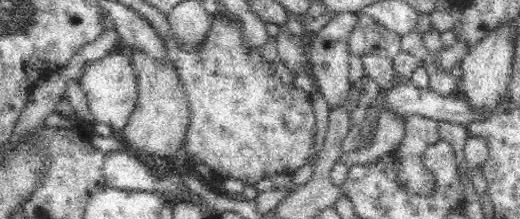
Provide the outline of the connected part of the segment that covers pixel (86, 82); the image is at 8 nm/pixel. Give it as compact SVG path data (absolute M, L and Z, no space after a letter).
M111 52L99 60L87 61L78 84L88 101L94 122L106 124L117 133L128 127L137 104L138 88L135 70L127 53Z

